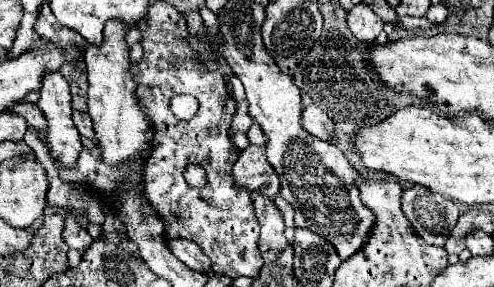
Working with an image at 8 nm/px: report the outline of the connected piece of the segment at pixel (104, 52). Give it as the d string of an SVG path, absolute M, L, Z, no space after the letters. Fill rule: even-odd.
M108 22L104 26L104 42L100 46L86 46L84 62L88 70L88 114L94 120L96 142L102 148L102 158L108 164L124 162L132 156L148 152L152 142L152 124L136 102L136 84L132 82L130 46L124 34L130 26L124 22Z

